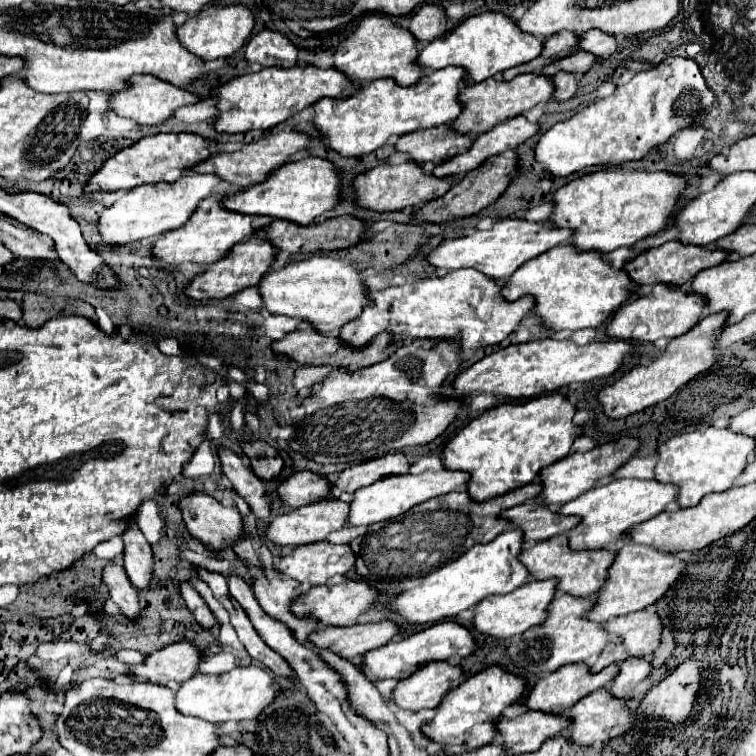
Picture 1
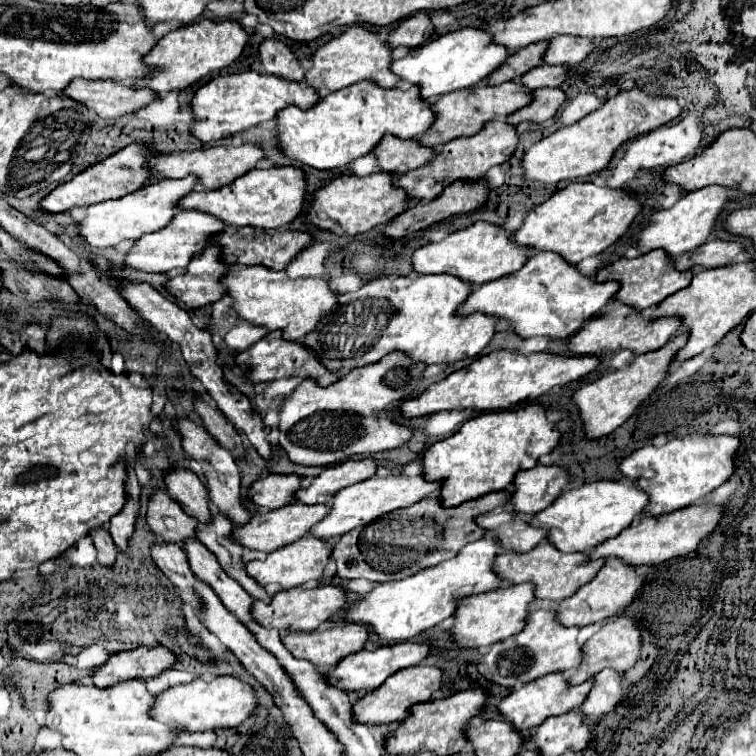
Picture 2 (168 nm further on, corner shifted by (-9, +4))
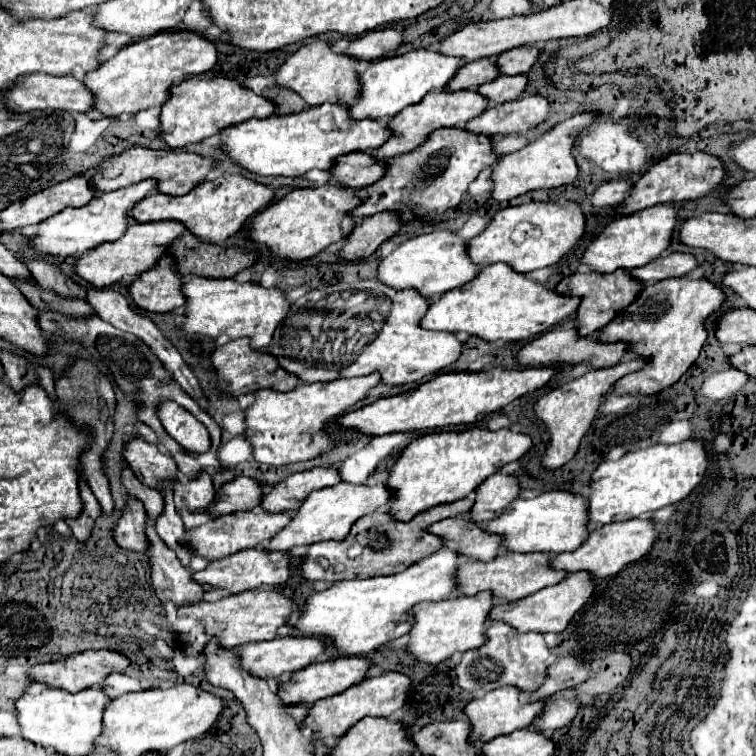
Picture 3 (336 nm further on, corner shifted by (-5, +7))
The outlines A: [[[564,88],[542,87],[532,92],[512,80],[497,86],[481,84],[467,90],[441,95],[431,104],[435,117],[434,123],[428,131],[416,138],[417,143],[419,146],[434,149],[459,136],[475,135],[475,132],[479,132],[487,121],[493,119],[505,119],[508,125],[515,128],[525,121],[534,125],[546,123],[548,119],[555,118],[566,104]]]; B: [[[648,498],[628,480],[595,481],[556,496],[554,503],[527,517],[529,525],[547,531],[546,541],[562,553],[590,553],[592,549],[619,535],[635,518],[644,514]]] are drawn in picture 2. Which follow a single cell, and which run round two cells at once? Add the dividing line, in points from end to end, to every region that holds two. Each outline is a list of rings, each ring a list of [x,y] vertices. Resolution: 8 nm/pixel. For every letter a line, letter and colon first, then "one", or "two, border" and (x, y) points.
A: two, border (532, 92), (530, 101), (526, 105), (504, 118)
B: one

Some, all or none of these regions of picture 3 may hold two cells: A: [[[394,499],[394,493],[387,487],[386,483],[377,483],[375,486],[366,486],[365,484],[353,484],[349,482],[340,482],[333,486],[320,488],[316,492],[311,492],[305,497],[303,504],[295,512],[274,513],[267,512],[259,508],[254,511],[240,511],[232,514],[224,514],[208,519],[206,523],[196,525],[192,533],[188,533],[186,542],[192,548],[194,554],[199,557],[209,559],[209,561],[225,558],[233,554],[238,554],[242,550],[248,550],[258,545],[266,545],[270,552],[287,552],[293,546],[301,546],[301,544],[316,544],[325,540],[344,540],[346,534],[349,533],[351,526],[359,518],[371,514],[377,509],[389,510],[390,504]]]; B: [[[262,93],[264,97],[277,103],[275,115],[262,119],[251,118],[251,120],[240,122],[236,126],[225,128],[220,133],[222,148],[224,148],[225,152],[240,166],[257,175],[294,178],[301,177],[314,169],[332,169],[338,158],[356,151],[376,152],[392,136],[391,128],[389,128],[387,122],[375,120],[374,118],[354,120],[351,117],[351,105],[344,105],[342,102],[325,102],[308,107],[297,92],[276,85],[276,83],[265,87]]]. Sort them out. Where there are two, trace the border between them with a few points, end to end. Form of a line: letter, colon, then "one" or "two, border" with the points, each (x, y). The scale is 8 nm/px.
A: two, border (292, 513), (290, 521), (270, 540), (267, 546)
B: two, border (307, 107), (289, 114), (275, 115)

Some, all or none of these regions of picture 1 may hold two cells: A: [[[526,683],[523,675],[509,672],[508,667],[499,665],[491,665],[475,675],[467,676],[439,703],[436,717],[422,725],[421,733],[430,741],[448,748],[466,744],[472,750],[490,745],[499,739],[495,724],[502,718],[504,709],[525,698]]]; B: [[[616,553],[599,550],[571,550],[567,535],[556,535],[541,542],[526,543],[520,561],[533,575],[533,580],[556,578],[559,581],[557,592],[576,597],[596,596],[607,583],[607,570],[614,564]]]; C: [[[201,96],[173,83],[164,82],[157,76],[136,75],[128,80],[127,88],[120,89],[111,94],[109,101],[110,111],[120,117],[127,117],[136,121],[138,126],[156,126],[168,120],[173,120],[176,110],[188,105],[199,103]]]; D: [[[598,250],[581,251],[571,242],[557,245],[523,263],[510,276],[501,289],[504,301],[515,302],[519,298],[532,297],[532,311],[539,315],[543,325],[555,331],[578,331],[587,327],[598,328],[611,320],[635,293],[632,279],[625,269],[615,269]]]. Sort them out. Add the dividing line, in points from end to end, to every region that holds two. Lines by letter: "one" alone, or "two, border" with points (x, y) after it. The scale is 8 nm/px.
A: one
B: one
C: one
D: one

